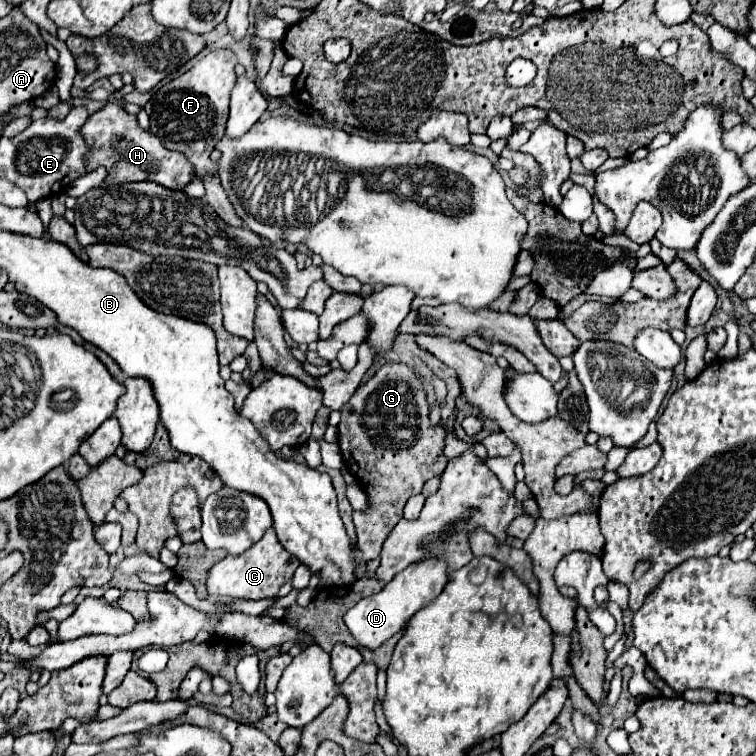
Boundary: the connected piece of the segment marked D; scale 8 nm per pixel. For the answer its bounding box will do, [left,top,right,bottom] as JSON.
[344,559,448,649]

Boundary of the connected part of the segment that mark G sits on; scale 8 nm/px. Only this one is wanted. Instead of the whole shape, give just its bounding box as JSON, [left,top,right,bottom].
[338,363,446,561]

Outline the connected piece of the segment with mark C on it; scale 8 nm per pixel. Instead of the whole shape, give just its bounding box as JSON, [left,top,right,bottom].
[208,527,298,599]

